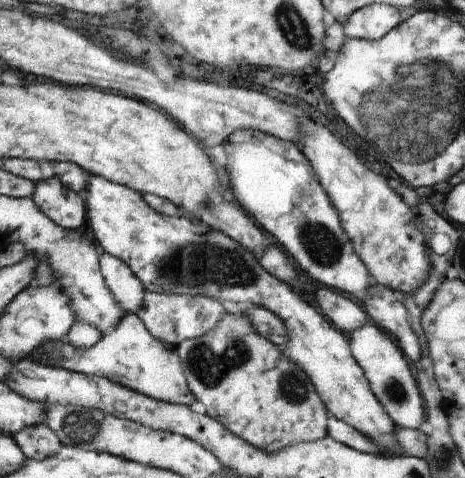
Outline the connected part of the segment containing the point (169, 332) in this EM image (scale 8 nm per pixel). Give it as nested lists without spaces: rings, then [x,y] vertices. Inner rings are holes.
[[[146,291],[143,304],[132,314],[139,316],[146,328],[158,340],[178,346],[211,331],[219,320],[227,314],[223,305],[218,300],[202,295],[173,295],[168,293],[153,293]]]

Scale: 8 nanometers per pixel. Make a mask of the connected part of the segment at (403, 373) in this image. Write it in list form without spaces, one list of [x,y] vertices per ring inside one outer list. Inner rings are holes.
[[[368,321],[363,327],[350,333],[352,356],[363,368],[372,392],[386,409],[397,427],[404,429],[419,429],[424,422],[424,402],[416,380],[410,374],[408,362],[404,360],[402,352],[394,348],[394,342],[388,334],[384,334],[380,327]]]

